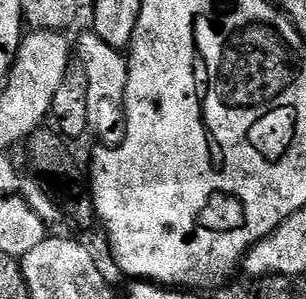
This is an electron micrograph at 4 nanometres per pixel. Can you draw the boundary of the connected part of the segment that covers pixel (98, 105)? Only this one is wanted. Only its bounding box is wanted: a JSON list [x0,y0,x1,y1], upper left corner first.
[74,31,128,147]

